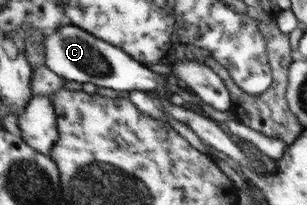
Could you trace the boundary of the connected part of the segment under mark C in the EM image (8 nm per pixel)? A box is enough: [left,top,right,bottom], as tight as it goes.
[44,24,168,93]

